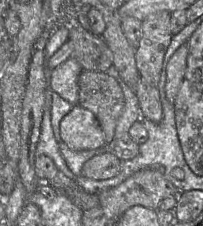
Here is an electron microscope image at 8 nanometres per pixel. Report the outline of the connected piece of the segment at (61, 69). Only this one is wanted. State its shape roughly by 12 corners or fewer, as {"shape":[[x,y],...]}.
{"shape":[[72,57],[52,70],[49,87],[79,105],[83,71]]}

